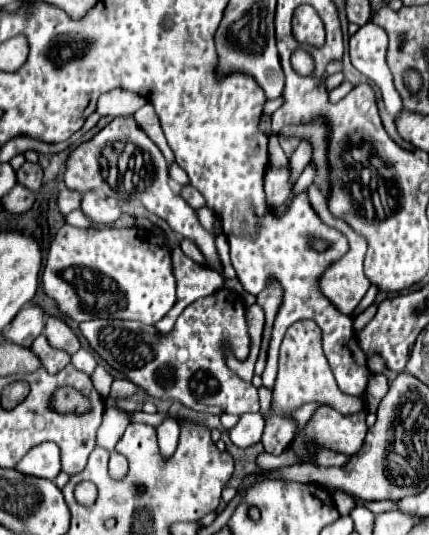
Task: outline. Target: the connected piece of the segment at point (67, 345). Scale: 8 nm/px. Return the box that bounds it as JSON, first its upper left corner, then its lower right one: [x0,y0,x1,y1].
[44,318,80,354]

